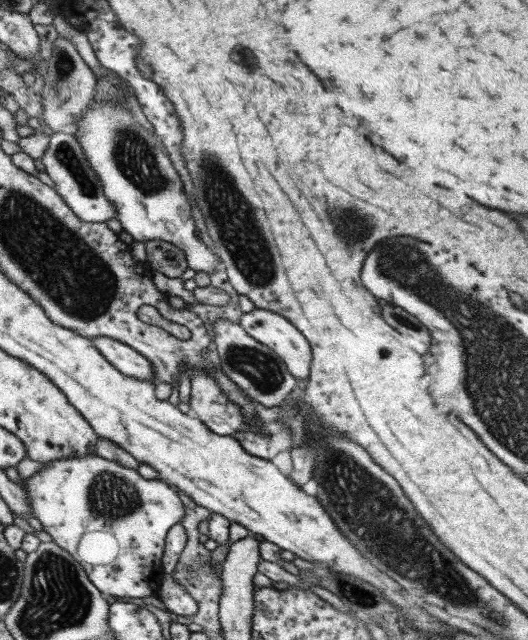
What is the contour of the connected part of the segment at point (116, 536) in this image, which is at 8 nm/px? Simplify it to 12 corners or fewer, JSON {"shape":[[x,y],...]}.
{"shape":[[99,455],[25,481],[105,597],[157,597],[179,493]]}

